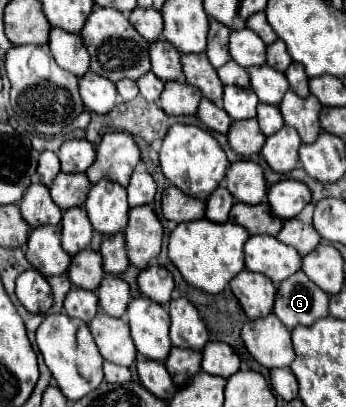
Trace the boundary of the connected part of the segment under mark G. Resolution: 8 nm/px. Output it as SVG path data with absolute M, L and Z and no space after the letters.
M303 271L285 279L277 289L273 313L287 329L295 325L313 325L317 319L327 317L329 295L321 291Z

